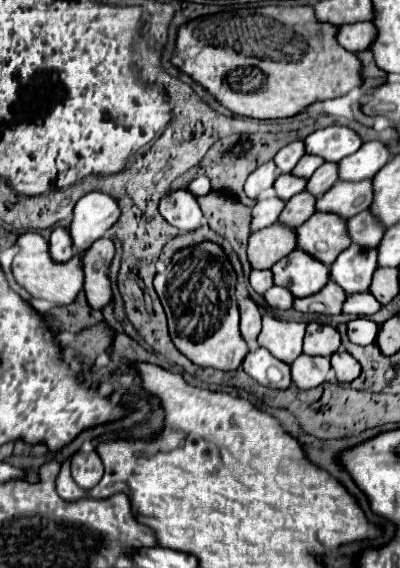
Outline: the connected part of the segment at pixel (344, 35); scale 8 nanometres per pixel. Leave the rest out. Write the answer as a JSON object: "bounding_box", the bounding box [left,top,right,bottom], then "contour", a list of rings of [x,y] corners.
{"bounding_box":[338,23,376,53],"contour":[[[354,23],[354,25],[340,25],[338,41],[344,49],[352,53],[368,51],[376,41],[376,25],[374,23]]]}

